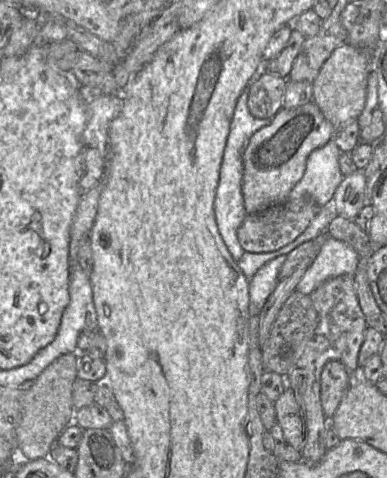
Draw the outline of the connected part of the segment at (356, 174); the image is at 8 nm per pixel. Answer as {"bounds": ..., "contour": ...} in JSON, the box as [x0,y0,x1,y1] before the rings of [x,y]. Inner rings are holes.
{"bounds":[333,168,366,220],"contour":[[[357,168],[344,177],[333,196],[338,215],[354,220],[365,206],[365,189],[366,177],[363,169]]]}

